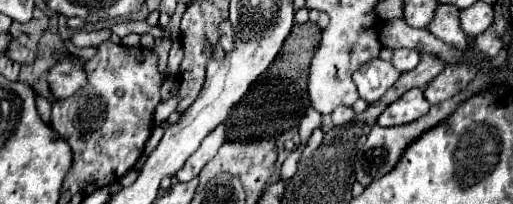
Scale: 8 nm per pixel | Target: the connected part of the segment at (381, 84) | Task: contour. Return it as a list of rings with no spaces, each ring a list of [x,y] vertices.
[[[370,60],[360,70],[354,72],[354,84],[358,88],[358,94],[368,104],[380,100],[388,88],[394,86],[394,82],[400,78],[400,72],[392,68],[390,62],[382,60]]]

